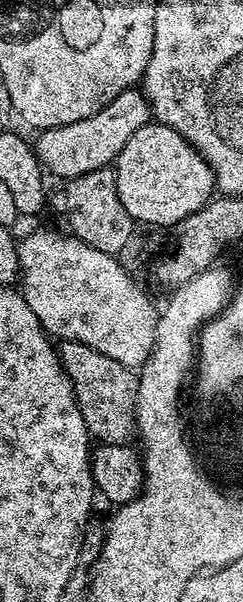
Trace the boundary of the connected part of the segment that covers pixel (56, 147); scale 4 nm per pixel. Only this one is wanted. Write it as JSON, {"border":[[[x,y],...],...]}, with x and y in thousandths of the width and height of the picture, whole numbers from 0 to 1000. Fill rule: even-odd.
{"border":[[[564,145],[519,146],[428,183],[379,189],[379,196],[329,196],[329,203],[193,209],[152,221],[156,234],[136,234],[136,249],[193,287],[255,292],[259,301],[309,299],[329,289],[379,282],[449,279],[481,266],[494,249],[576,216],[576,209],[621,204],[626,188],[601,159]]]}

